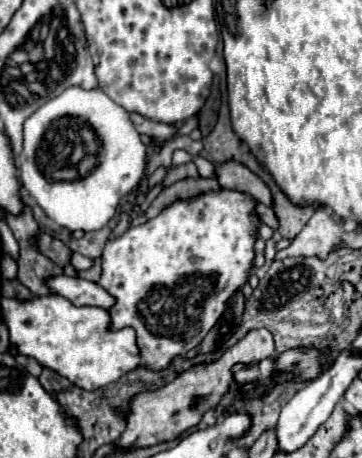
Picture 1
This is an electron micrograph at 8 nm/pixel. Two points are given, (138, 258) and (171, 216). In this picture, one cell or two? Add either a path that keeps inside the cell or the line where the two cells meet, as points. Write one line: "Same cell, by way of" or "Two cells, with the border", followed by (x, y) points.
Same cell, by way of (153, 237)

